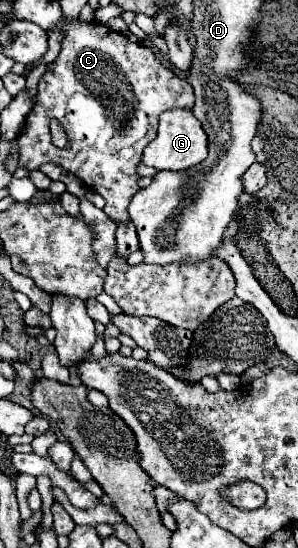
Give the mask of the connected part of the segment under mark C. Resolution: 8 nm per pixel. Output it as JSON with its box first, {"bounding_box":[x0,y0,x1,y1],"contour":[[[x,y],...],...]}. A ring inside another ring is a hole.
{"bounding_box":[17,17,195,223],"contour":[[[63,17],[57,27],[65,29],[63,49],[59,57],[55,59],[53,67],[41,77],[39,87],[37,87],[37,103],[25,121],[21,135],[17,137],[19,167],[33,171],[45,163],[59,165],[67,173],[77,175],[77,179],[87,189],[97,191],[107,201],[103,211],[111,215],[113,221],[129,223],[131,221],[129,211],[127,211],[129,201],[137,191],[141,191],[139,187],[141,175],[137,173],[137,165],[141,161],[141,155],[147,143],[155,139],[157,119],[163,111],[173,109],[173,107],[191,109],[195,105],[193,87],[185,79],[177,77],[173,71],[169,71],[151,47],[129,41],[121,33],[109,33],[105,25],[79,23],[77,19],[67,21]],[[53,119],[57,119],[67,133],[69,143],[65,149],[55,147],[51,141],[49,123]]]}

